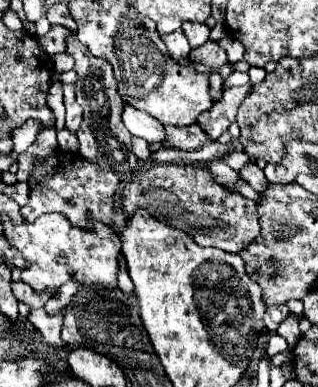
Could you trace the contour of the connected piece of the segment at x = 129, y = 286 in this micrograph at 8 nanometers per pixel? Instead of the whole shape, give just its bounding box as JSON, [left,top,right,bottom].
[118,255,134,297]

